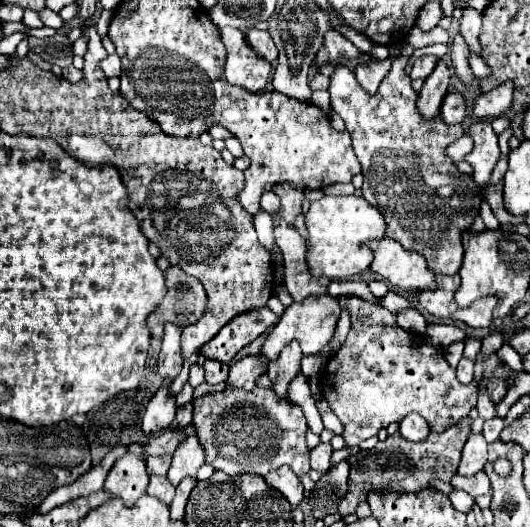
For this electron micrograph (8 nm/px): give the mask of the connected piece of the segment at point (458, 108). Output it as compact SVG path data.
M448 93L442 101L440 107L440 117L444 119L444 123L448 125L456 125L462 123L466 117L466 103L464 97L460 93Z

